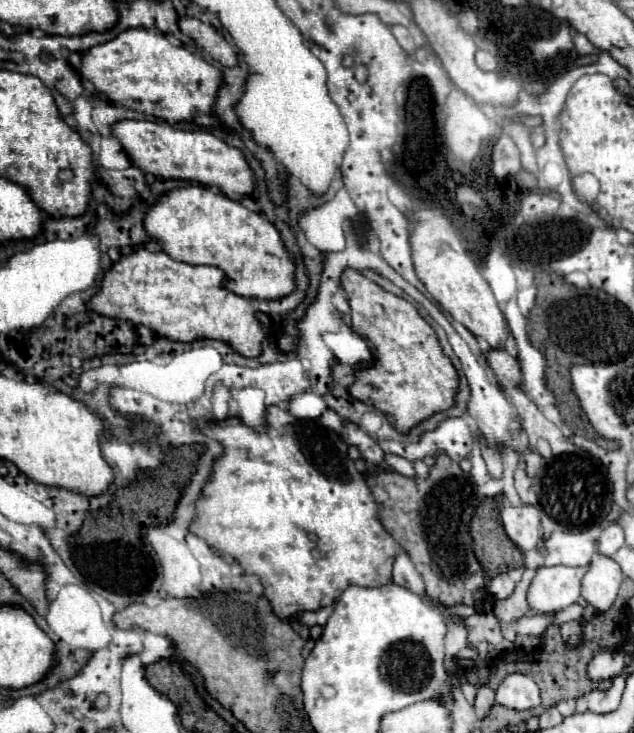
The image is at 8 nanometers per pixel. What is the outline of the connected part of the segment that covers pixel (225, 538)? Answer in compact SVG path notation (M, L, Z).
M268 406L266 410L266 428L262 432L242 424L242 422L226 422L226 424L216 424L216 426L206 426L202 428L202 432L206 436L212 436L216 442L220 442L222 446L222 456L218 456L212 464L212 478L204 482L202 494L196 500L196 520L188 526L188 530L196 536L200 536L202 540L208 542L208 546L216 548L218 552L228 554L230 558L234 558L244 574L250 576L258 576L262 586L264 586L264 596L270 600L272 610L278 618L288 620L296 614L302 614L306 610L318 610L324 606L330 606L344 590L346 586L366 586L366 588L378 588L384 584L392 582L392 562L396 558L396 554L402 552L400 544L382 528L380 520L378 520L378 504L374 502L370 488L364 480L364 474L358 472L358 468L354 466L354 460L350 460L348 456L348 444L330 428L322 426L318 420L300 420L296 416L292 416L286 410L280 410L278 406Z

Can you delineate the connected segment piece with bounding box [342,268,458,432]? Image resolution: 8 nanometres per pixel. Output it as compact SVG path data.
M346 268L342 272L342 288L346 290L350 304L350 330L376 348L374 360L364 368L354 370L354 382L348 386L350 396L378 408L398 432L408 432L414 424L422 422L424 418L450 408L458 390L458 374L452 362L444 356L434 330L418 316L418 310L410 302L390 292L384 292L380 286L376 286L372 280L364 278L352 268Z

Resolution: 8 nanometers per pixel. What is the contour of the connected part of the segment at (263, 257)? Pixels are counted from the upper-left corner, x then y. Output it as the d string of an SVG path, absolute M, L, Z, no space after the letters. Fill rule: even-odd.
M194 184L182 186L158 196L158 200L144 214L144 228L146 234L154 238L160 244L160 248L174 260L188 262L194 266L206 264L220 268L226 274L222 286L238 296L258 300L278 300L294 290L294 264L284 248L278 230L266 218L246 210L244 206L222 194L210 192L206 186L194 186Z

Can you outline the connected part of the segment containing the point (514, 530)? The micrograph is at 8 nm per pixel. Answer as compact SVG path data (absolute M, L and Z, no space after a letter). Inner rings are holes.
M510 504L500 506L500 522L506 536L520 548L522 554L538 548L542 540L540 510L536 506L514 508Z

